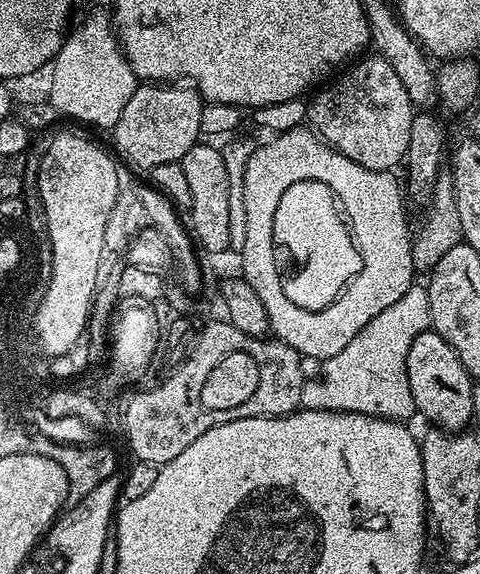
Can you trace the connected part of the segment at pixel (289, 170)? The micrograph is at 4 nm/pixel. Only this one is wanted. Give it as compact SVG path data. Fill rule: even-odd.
M303 125L276 134L268 143L260 142L256 146L245 169L245 180L253 180L254 175L271 175L273 182L289 187L295 187L301 181L329 185L338 197L342 210L353 220L350 233L361 253L361 273L357 273L347 288L320 311L301 309L301 305L293 305L293 301L285 297L275 260L273 225L269 221L255 227L255 219L247 218L245 245L241 252L244 259L241 278L264 303L265 313L269 313L270 334L289 345L304 360L322 361L337 357L337 353L341 353L341 349L345 349L345 345L349 345L349 341L353 341L353 337L357 337L357 333L361 333L361 329L365 329L377 313L382 313L400 297L405 297L407 290L416 282L417 272L411 252L413 229L411 231L407 225L407 207L403 204L404 184L400 180L398 183L391 171L365 169L365 165L349 161L349 157L334 151L325 140Z

